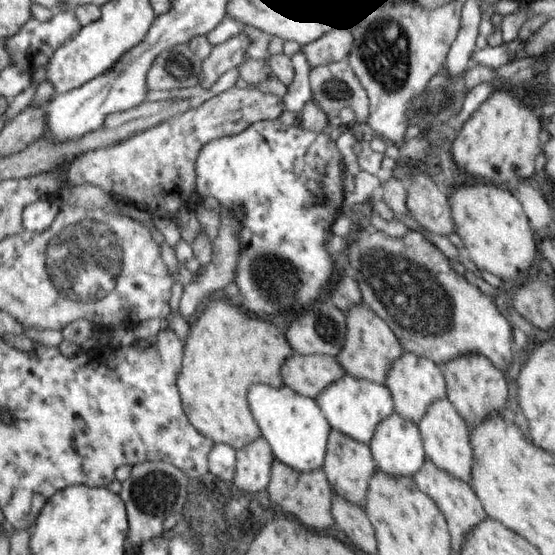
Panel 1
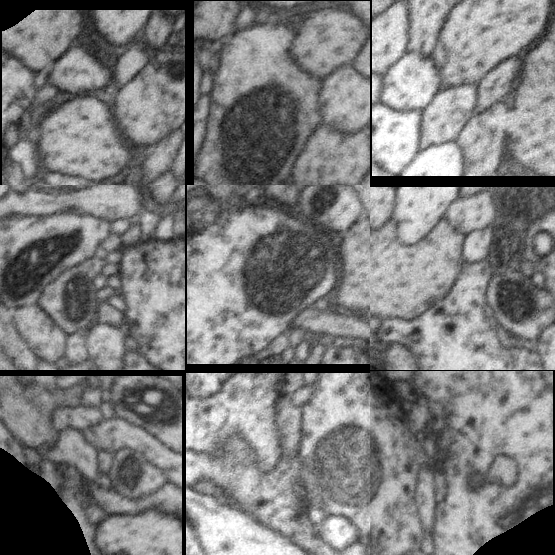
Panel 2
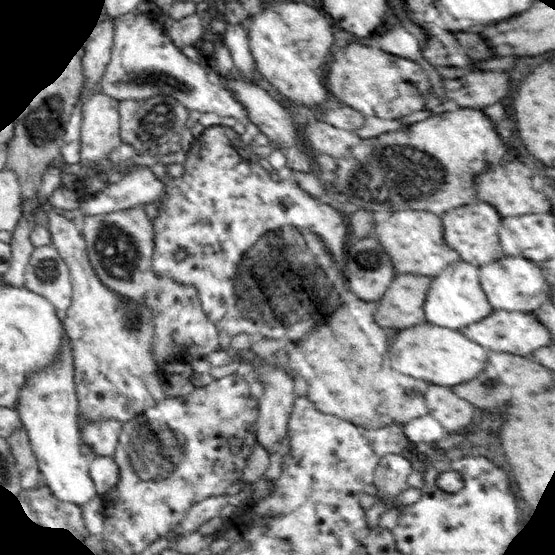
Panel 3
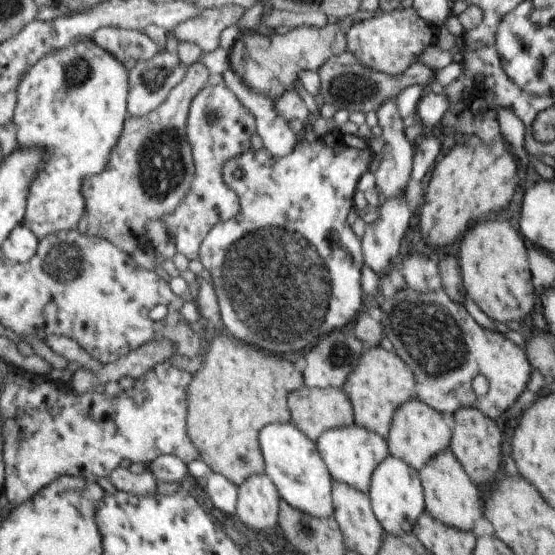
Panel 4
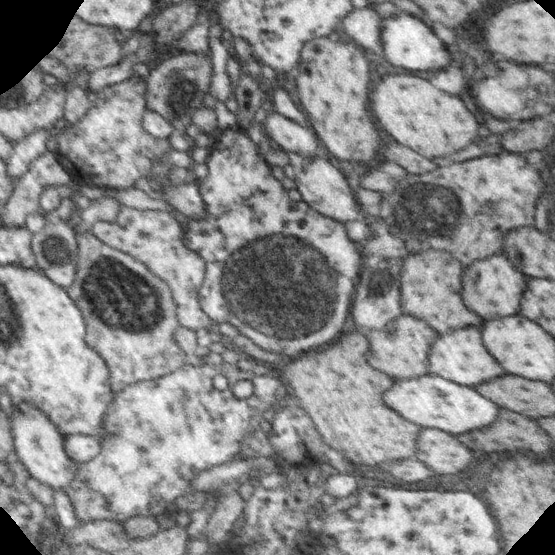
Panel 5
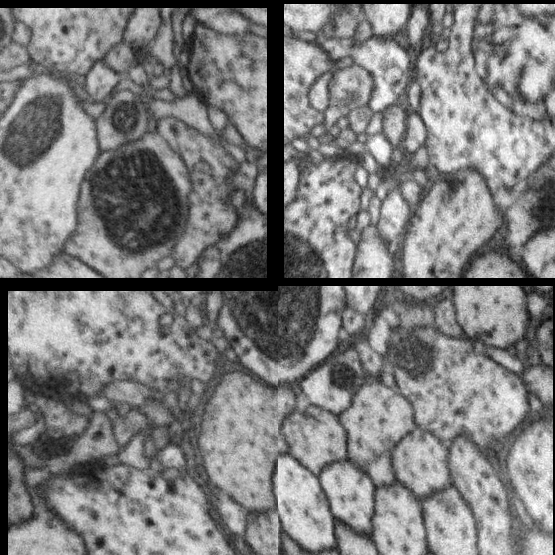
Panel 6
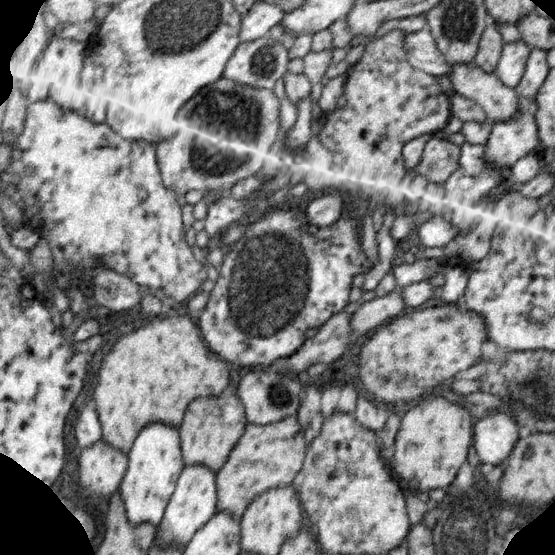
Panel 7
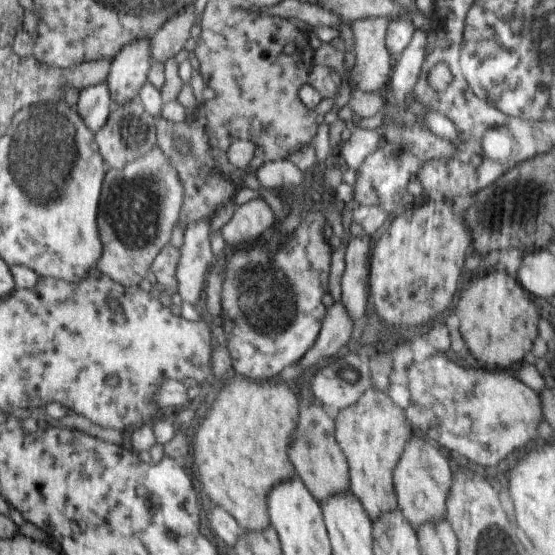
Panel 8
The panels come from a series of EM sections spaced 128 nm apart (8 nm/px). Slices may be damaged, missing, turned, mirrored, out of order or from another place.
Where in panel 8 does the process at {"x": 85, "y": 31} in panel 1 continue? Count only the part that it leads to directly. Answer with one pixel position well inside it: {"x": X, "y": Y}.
{"x": 39, "y": 199}

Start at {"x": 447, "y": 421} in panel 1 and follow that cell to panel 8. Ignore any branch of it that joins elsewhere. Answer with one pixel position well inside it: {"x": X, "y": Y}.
{"x": 438, "y": 544}

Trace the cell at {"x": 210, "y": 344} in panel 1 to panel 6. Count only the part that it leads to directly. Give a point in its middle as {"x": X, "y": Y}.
{"x": 247, "y": 427}

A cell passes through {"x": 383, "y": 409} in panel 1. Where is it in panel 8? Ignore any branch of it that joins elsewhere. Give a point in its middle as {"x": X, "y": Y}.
{"x": 347, "y": 522}

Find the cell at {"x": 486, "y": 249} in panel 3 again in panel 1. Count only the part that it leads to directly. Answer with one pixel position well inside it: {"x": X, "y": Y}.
{"x": 415, "y": 383}

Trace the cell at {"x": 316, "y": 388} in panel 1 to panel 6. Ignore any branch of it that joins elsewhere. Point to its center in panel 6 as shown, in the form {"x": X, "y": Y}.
{"x": 315, "y": 438}

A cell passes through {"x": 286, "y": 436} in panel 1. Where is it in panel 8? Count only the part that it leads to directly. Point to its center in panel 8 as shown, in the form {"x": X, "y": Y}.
{"x": 295, "y": 514}

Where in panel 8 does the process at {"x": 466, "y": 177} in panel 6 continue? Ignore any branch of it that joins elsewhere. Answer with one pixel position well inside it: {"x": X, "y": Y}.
{"x": 415, "y": 268}

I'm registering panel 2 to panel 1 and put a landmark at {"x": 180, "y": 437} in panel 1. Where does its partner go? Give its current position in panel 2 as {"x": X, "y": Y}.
{"x": 460, "y": 297}

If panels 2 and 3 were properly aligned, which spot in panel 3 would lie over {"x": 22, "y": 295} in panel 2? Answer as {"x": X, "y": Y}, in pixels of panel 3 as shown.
{"x": 117, "y": 84}

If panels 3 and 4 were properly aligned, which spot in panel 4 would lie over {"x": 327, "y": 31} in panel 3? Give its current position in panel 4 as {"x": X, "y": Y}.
{"x": 515, "y": 191}

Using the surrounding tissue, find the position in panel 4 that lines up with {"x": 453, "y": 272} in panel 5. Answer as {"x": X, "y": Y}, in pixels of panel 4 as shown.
{"x": 404, "y": 404}

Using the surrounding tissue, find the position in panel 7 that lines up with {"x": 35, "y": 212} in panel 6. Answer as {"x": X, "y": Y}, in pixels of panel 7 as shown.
{"x": 150, "y": 88}

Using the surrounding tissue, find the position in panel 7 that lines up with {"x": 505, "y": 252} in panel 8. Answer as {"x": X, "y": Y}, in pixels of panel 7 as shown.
{"x": 475, "y": 406}

